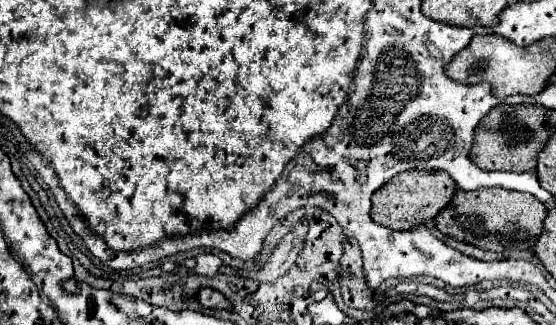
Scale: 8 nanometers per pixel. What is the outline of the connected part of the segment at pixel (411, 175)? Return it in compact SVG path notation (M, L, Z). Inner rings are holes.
M400 172L372 196L372 220L376 224L388 226L390 230L410 230L432 220L444 206L448 206L454 192L456 184L448 172Z

